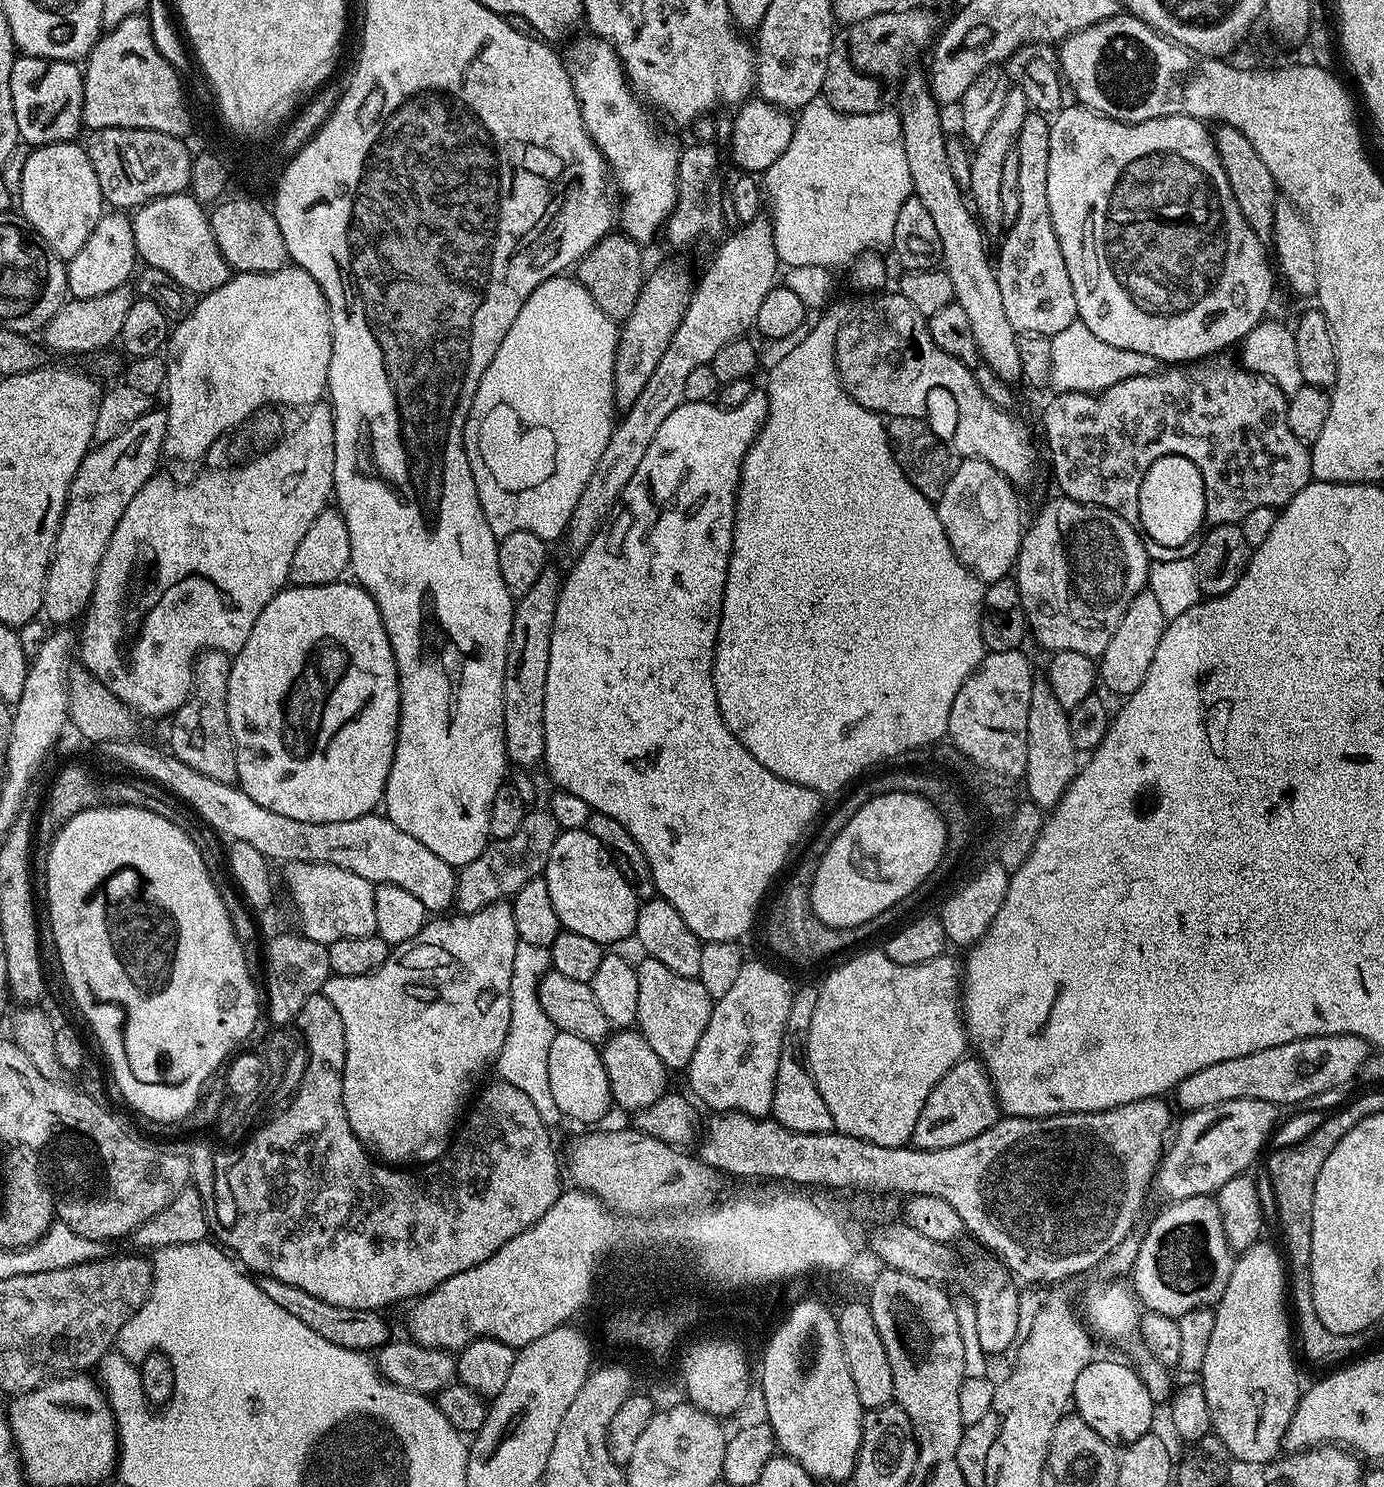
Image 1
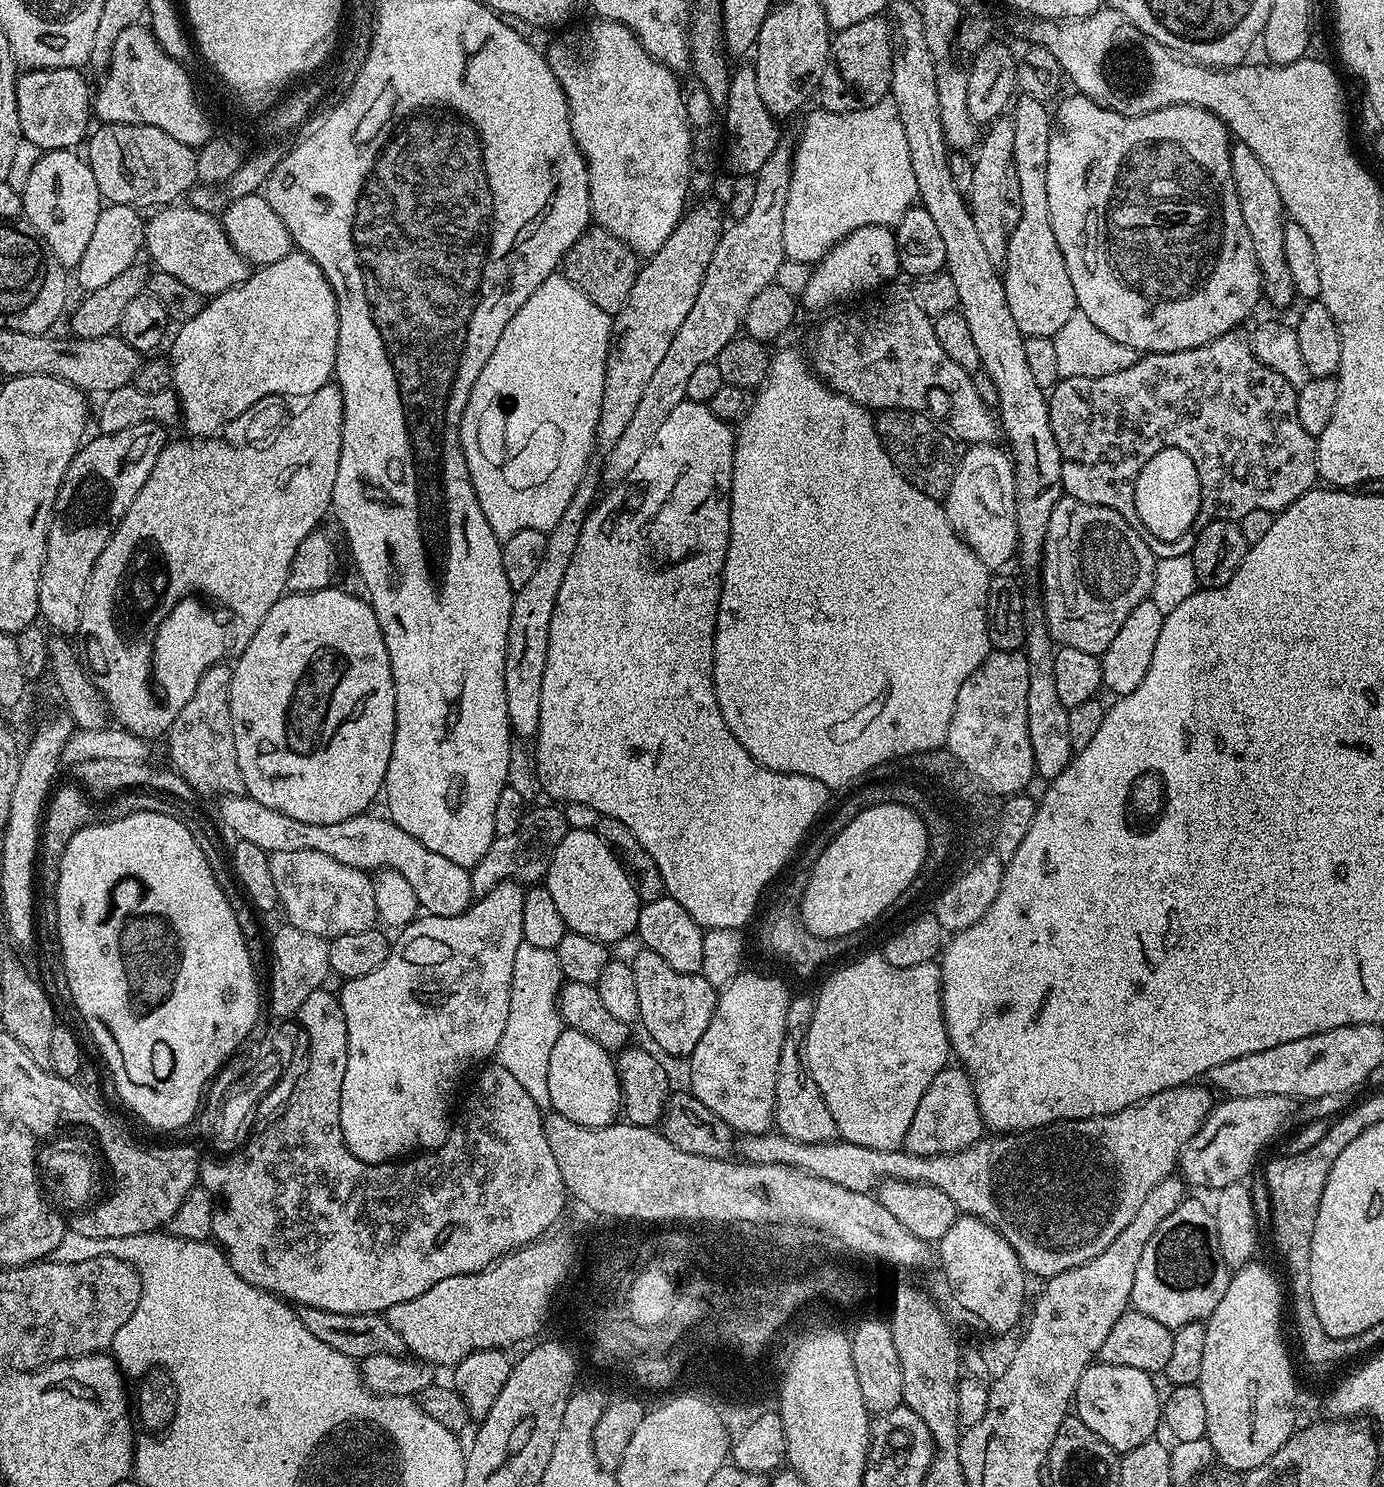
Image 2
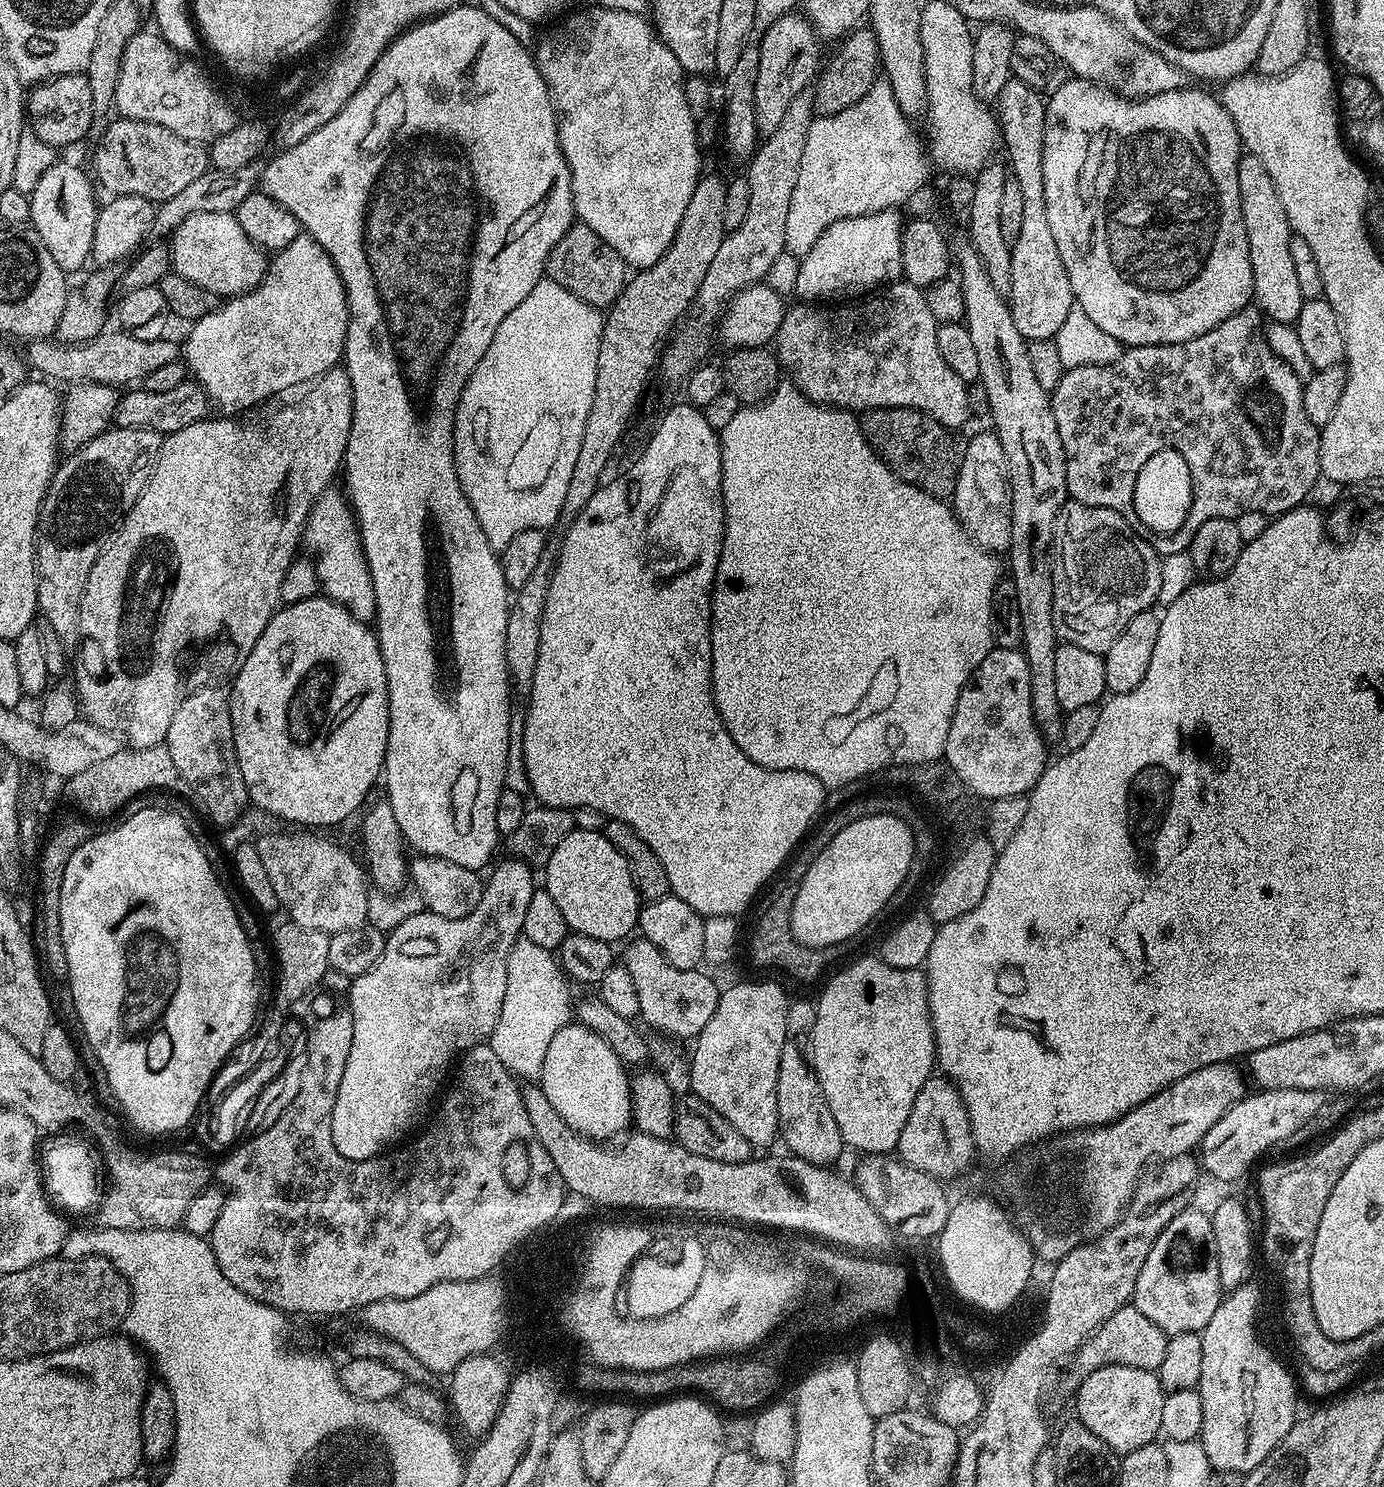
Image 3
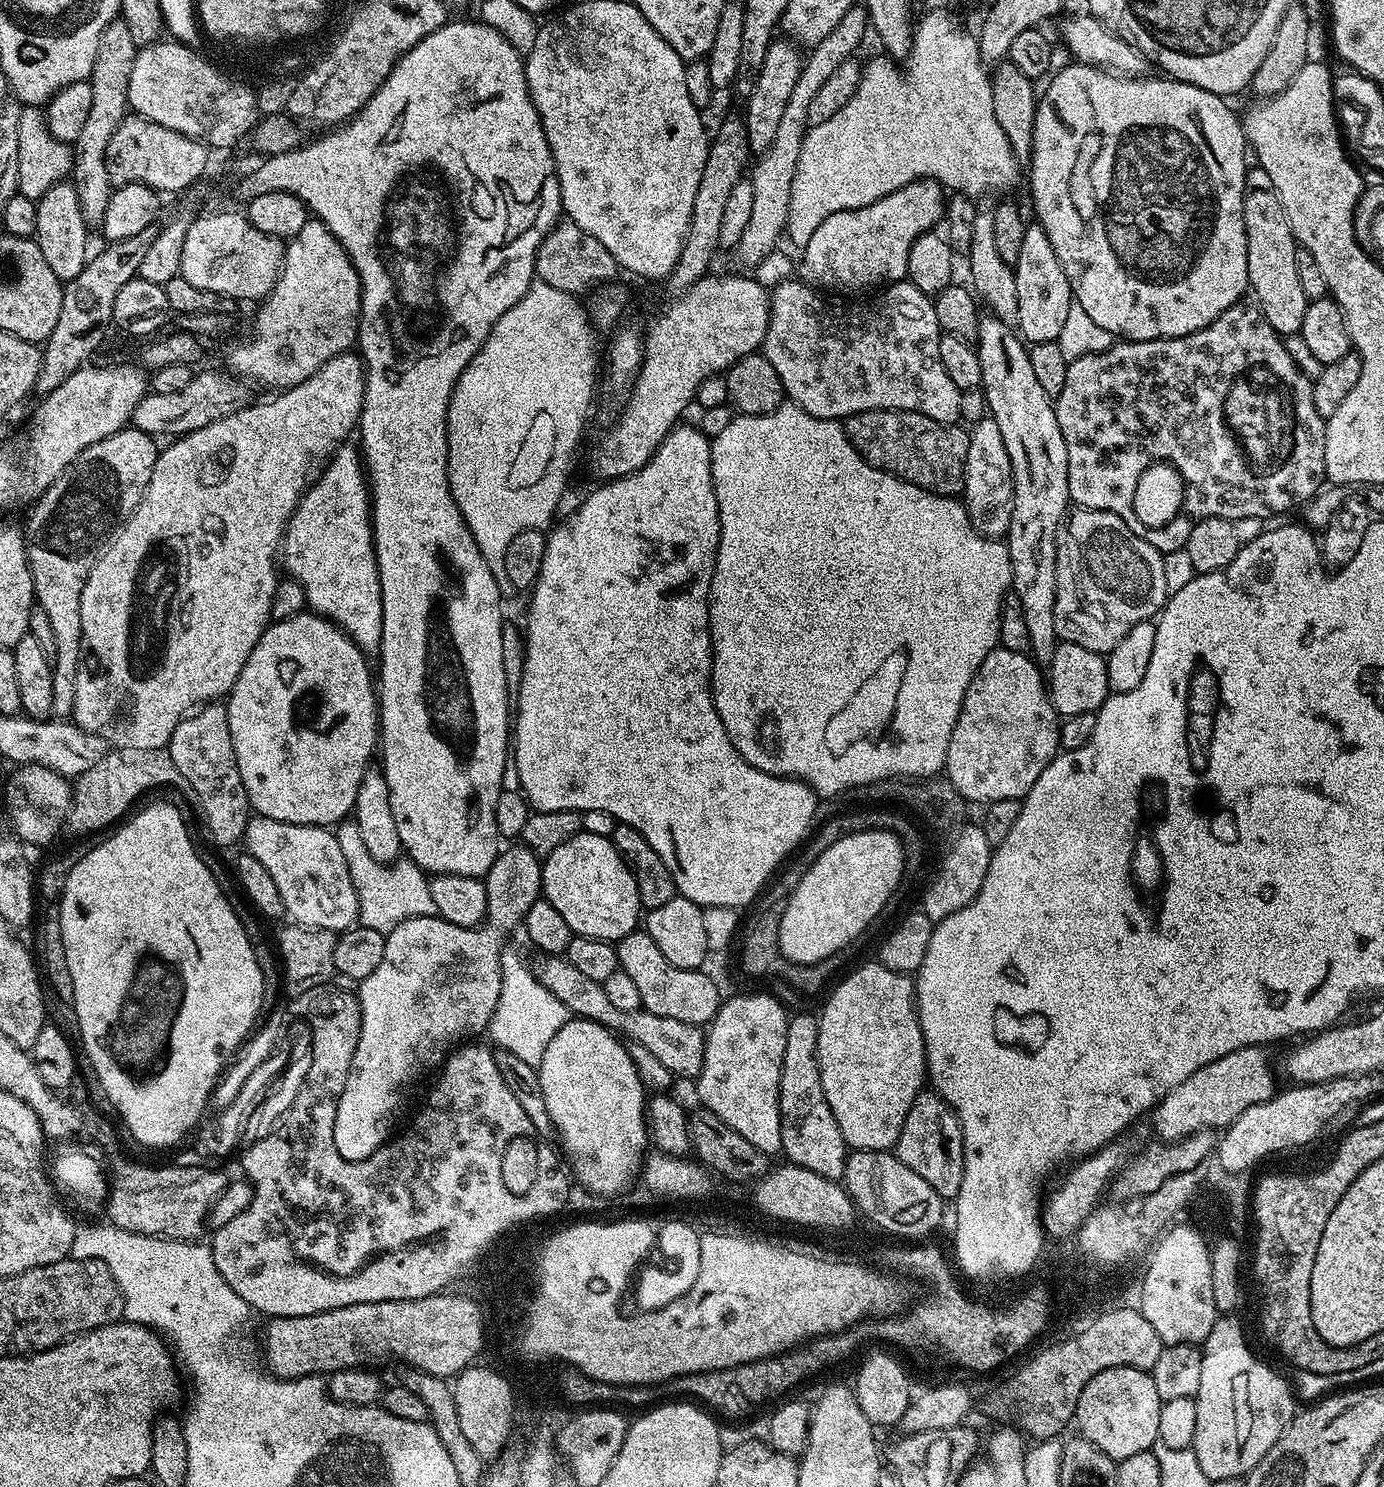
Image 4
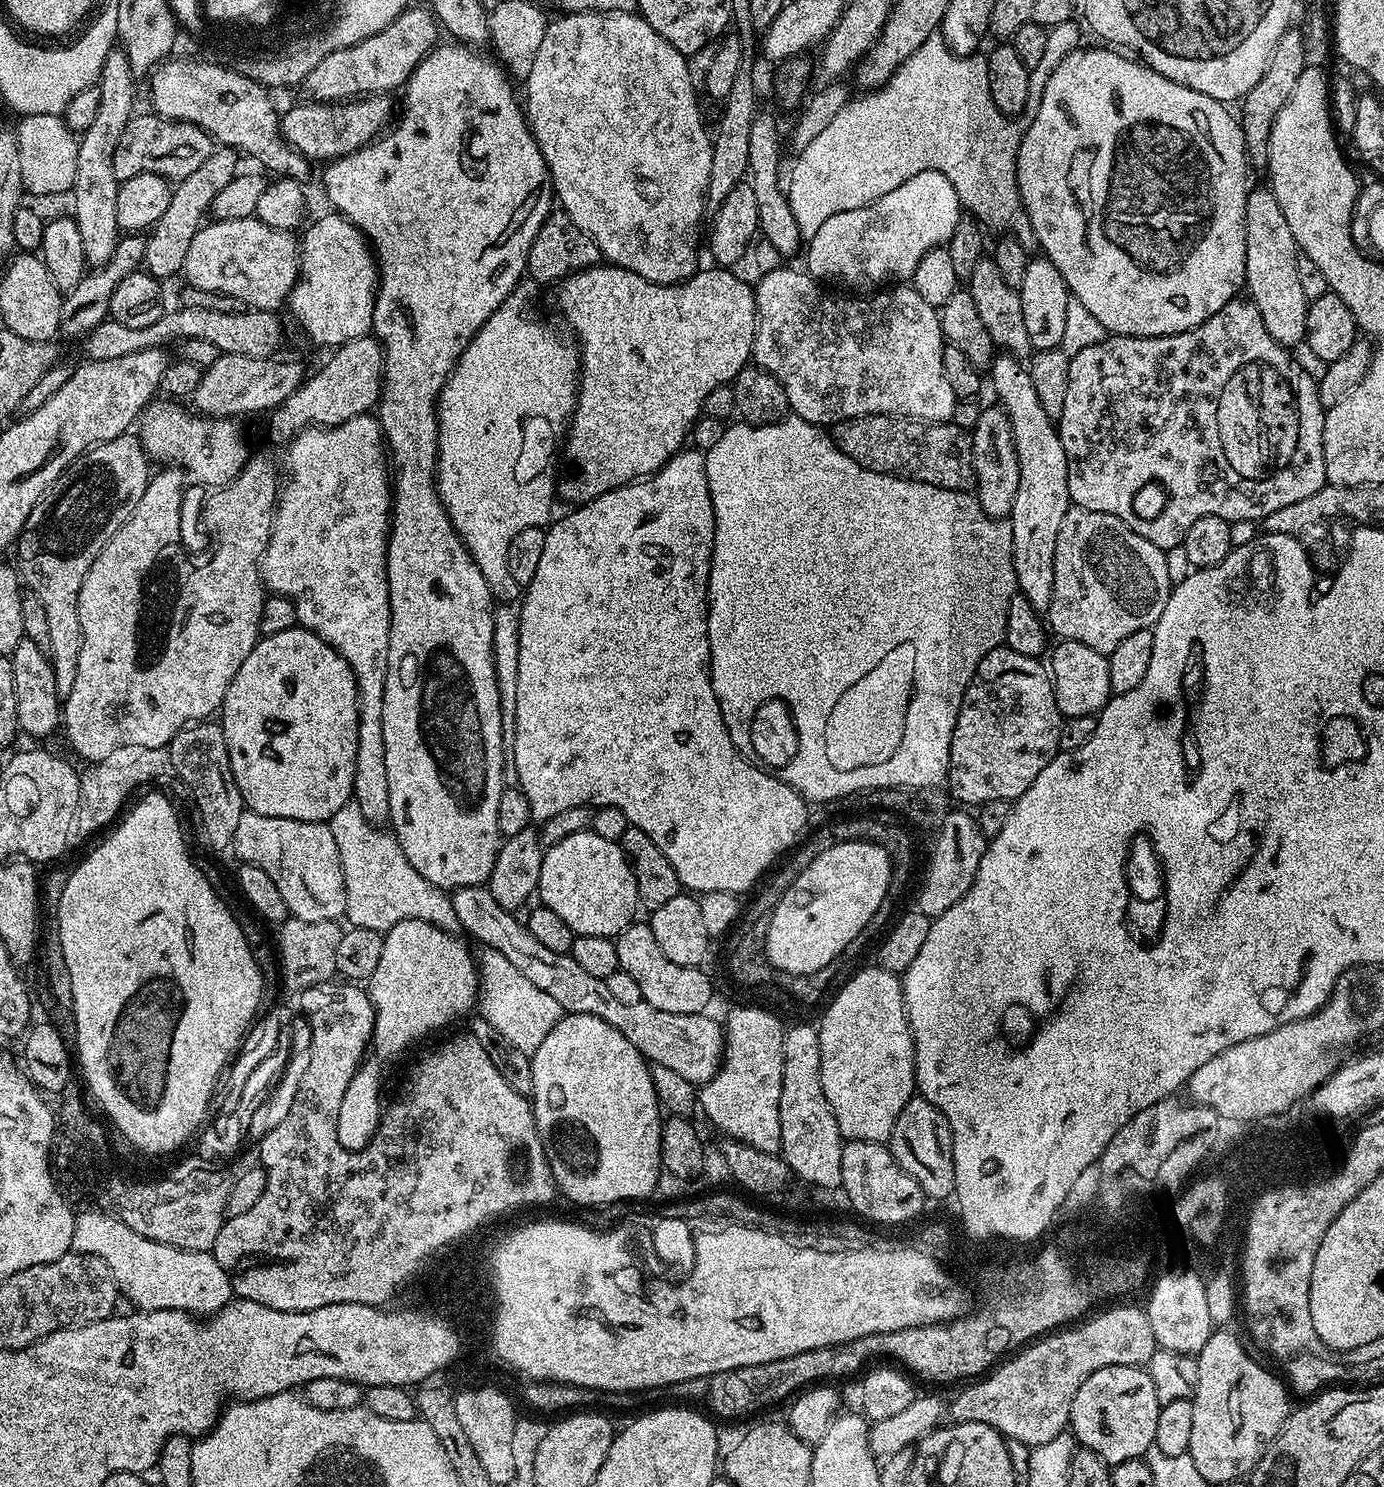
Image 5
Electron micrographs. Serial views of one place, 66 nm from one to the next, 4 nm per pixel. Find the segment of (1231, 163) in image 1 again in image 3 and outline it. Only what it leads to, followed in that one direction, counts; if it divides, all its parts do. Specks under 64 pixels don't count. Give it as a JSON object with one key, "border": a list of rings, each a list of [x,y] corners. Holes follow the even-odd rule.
{"border":[[[1251,154],[1241,155],[1238,162],[1238,194],[1242,222],[1246,226],[1246,242],[1250,246],[1250,266],[1254,274],[1251,290],[1255,307],[1271,323],[1295,325],[1305,298],[1298,286],[1294,261],[1290,255],[1294,233],[1286,218],[1286,210],[1282,210],[1282,198],[1278,198],[1278,190],[1274,190],[1274,178],[1270,178],[1262,158]]]}

